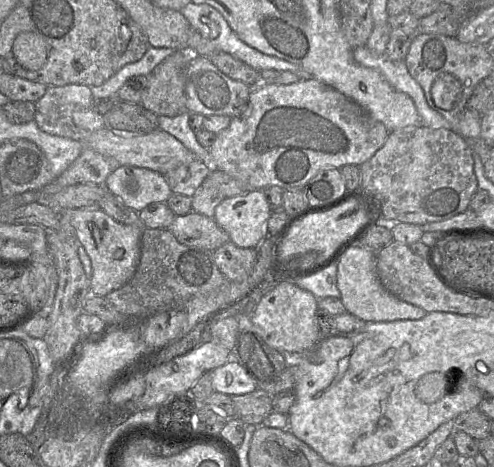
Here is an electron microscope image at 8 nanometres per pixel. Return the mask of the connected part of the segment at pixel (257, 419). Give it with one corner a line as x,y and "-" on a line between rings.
257,388
253,392
231,396
236,410
236,417
245,424
261,425
272,412
272,396

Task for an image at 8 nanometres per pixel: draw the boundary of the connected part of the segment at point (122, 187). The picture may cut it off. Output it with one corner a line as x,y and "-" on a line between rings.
116,165
105,188
136,212
153,203
166,203
173,194
165,176
145,168

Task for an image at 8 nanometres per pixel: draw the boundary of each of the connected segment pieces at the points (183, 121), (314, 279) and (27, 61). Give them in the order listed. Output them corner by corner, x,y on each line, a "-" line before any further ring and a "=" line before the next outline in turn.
185,112
175,117
158,116
159,128
178,139
197,159
208,162
209,149
199,144
195,131
189,124
189,114
=
337,261
309,276
288,276
288,282
312,293
318,300
326,297
340,299
337,287
=
22,32
13,42
12,52
17,63
30,71
39,70
48,57
46,42
34,32

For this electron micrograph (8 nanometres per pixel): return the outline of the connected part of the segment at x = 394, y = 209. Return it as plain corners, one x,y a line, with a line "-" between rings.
409,126
389,133
385,144
359,166
360,188
375,197
381,205
383,223
405,222
425,225
451,218
469,209
469,203
478,191
474,172
473,151
468,141
457,132
446,128

